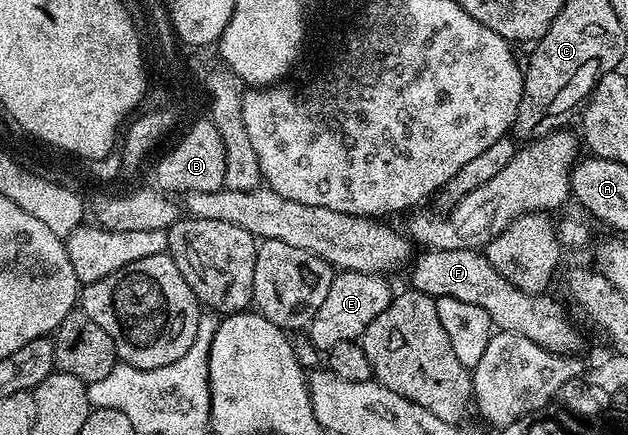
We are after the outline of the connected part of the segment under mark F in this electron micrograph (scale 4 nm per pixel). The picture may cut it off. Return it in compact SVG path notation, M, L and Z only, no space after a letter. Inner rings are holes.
M426 249L421 254L413 260L409 268L409 286L413 290L423 291L424 294L435 297L460 297L460 301L480 305L480 309L484 309L484 313L492 317L498 331L520 333L520 337L528 337L530 341L536 341L544 349L554 351L558 355L578 353L581 349L581 333L570 324L565 309L550 296L550 293L529 295L516 289L516 285L512 285L503 275L496 273L496 269L492 269L481 250Z

